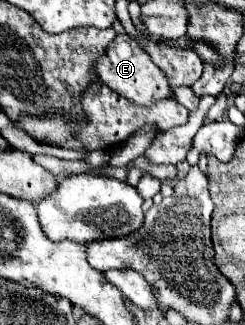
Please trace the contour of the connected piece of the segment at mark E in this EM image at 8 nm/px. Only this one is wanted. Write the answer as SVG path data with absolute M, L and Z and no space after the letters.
M126 33L118 35L114 39L114 43L110 43L106 57L98 59L96 71L98 71L98 77L102 83L106 83L112 91L116 91L118 95L130 99L132 103L136 103L140 107L150 107L156 101L174 97L174 91L168 83L168 77L152 63L150 55Z

